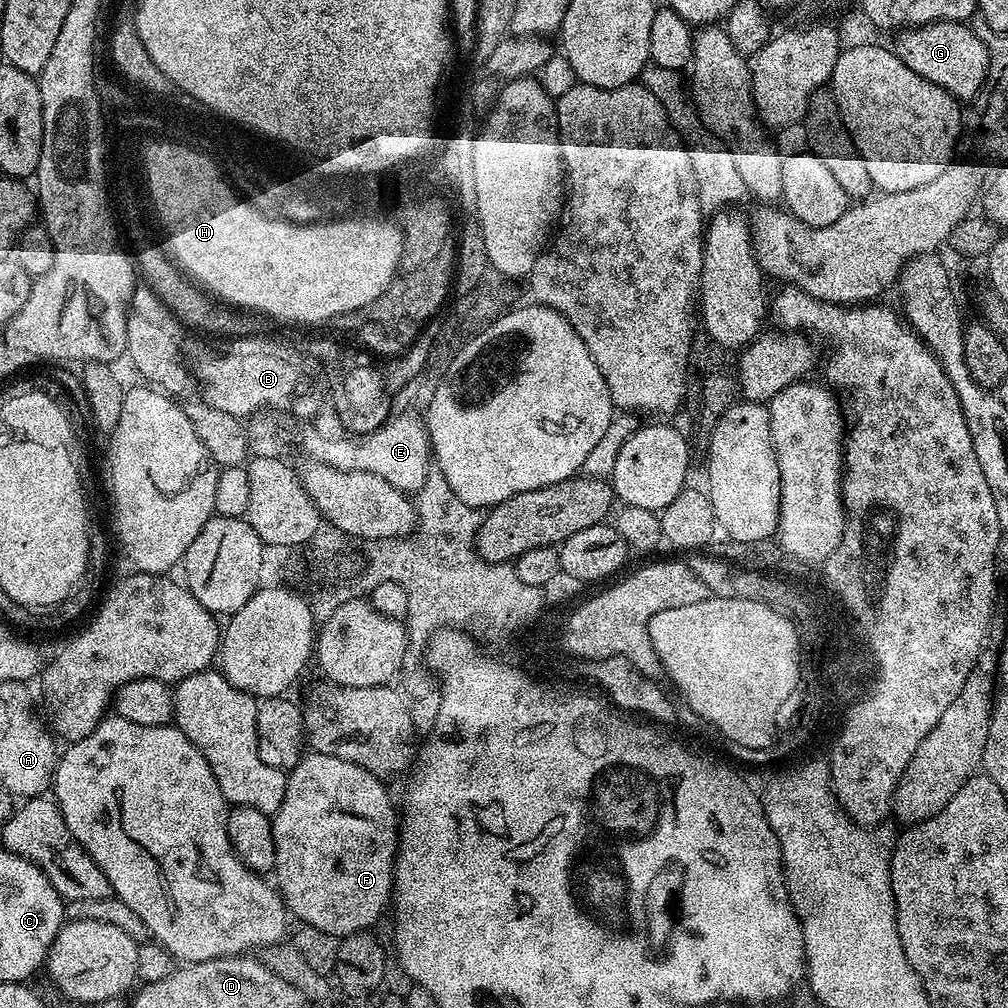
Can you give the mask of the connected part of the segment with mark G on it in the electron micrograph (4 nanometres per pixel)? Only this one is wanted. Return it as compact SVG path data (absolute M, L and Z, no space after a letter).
M939 20L933 24L924 24L921 28L906 28L895 33L894 51L914 74L922 74L926 82L934 82L942 90L946 90L957 102L972 100L980 92L984 80L989 79L988 51L974 34L967 23L959 20Z

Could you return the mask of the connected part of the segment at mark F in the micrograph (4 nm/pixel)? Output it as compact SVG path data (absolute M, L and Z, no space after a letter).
M309 751L301 755L300 761L287 773L288 781L284 790L284 797L276 811L271 813L272 838L274 840L274 879L284 907L293 917L297 916L300 924L309 924L322 930L327 936L343 938L356 933L367 933L380 920L384 907L389 907L392 899L392 866L395 863L396 845L398 843L398 808L392 805L388 792L384 789L385 781L381 777L370 774L362 766L354 762L346 762L342 758L334 758L330 754Z

